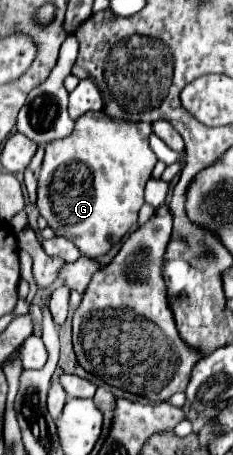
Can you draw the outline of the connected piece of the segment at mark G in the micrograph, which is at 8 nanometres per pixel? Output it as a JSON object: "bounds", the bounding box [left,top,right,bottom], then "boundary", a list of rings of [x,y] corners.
{"bounds":[37,112,157,258],"boundary":[[[87,112],[77,118],[75,130],[67,138],[45,146],[37,190],[39,214],[55,230],[55,234],[69,238],[87,258],[107,254],[137,222],[139,208],[143,206],[143,188],[157,162],[157,156],[149,148],[149,134],[149,122],[127,122],[109,118],[105,112]]]}

